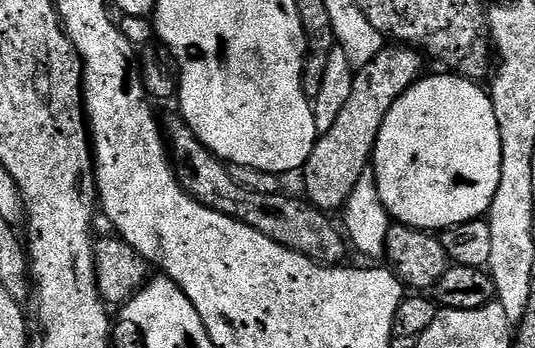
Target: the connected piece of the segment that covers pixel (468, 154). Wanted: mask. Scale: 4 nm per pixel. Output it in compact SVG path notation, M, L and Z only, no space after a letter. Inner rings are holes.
M444 74L445 76L429 76L412 84L403 95L397 99L395 106L387 114L383 126L379 130L377 145L373 148L371 171L373 177L377 179L377 189L379 198L383 206L389 211L390 217L396 223L405 224L407 227L413 227L424 230L437 230L443 228L450 230L458 225L468 223L469 220L476 220L484 217L488 213L491 202L495 198L495 190L499 190L499 174L501 173L501 139L499 138L499 122L495 118L493 109L493 98L488 91L481 89L480 83L466 80L464 76L456 74Z

